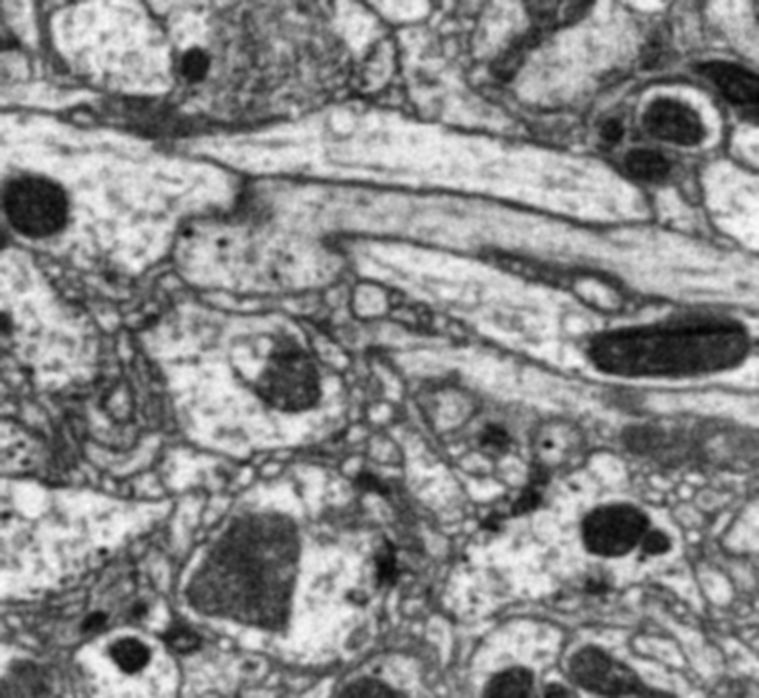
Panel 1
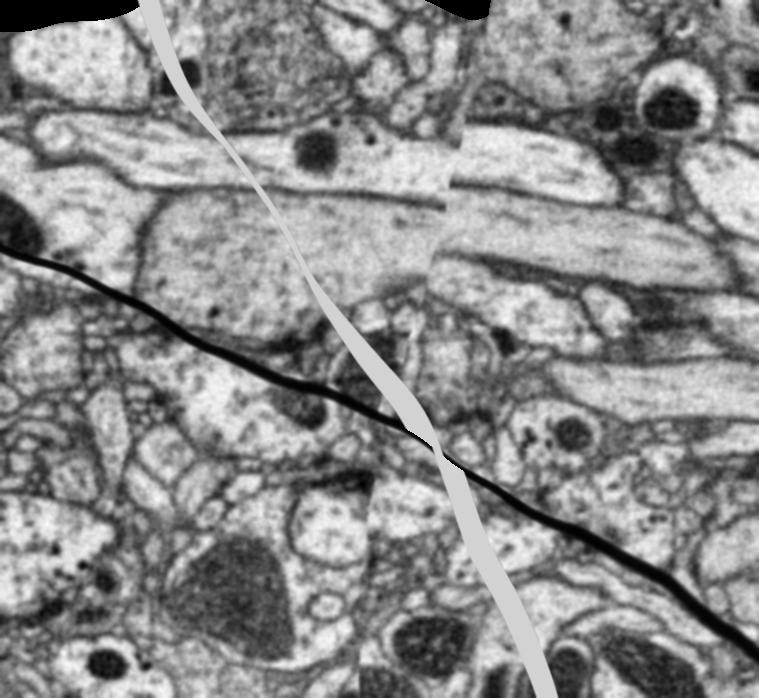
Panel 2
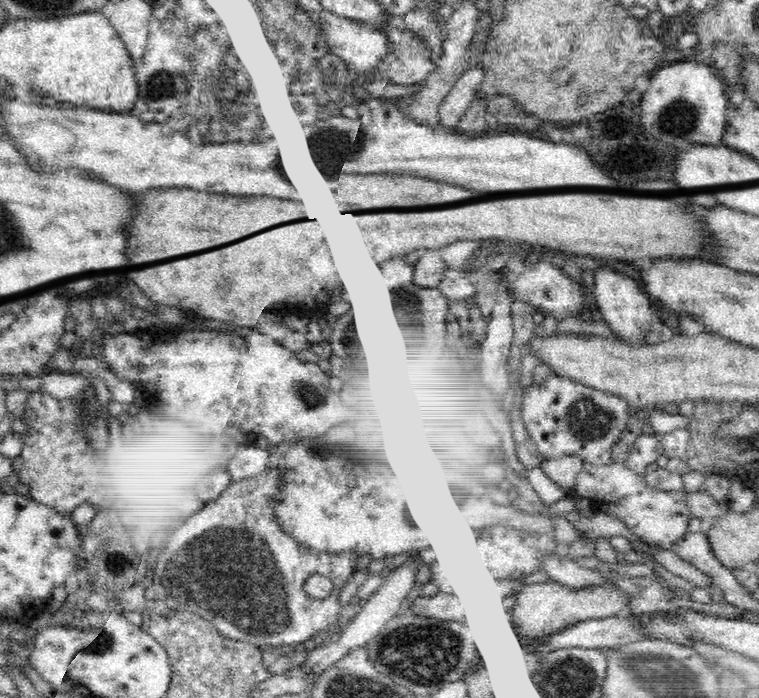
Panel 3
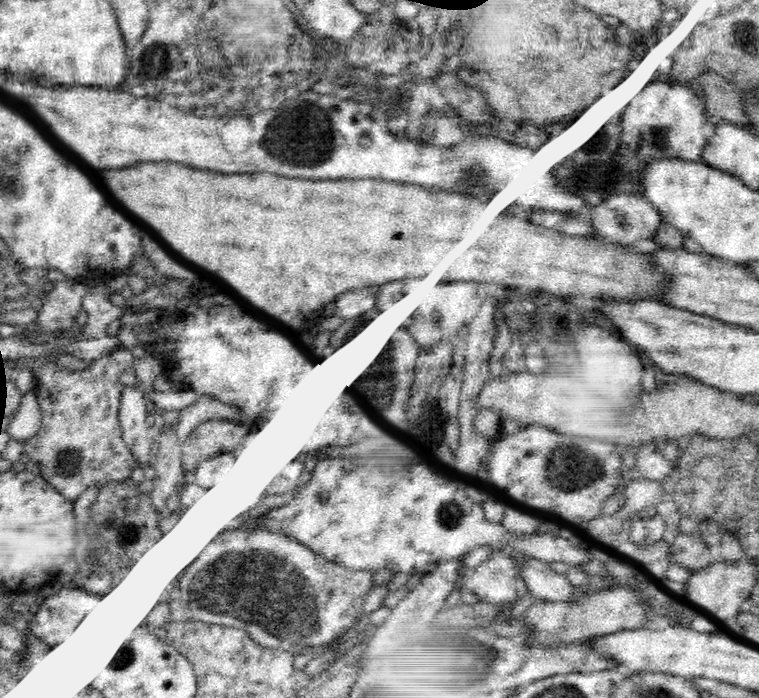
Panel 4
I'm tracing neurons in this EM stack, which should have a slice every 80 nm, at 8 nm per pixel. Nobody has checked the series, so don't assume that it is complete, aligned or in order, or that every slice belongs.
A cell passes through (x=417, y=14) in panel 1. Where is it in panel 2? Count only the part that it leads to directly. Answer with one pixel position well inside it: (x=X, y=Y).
(x=381, y=16)

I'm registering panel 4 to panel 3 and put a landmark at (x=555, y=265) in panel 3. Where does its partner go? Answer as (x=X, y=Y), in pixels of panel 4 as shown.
(x=533, y=308)

